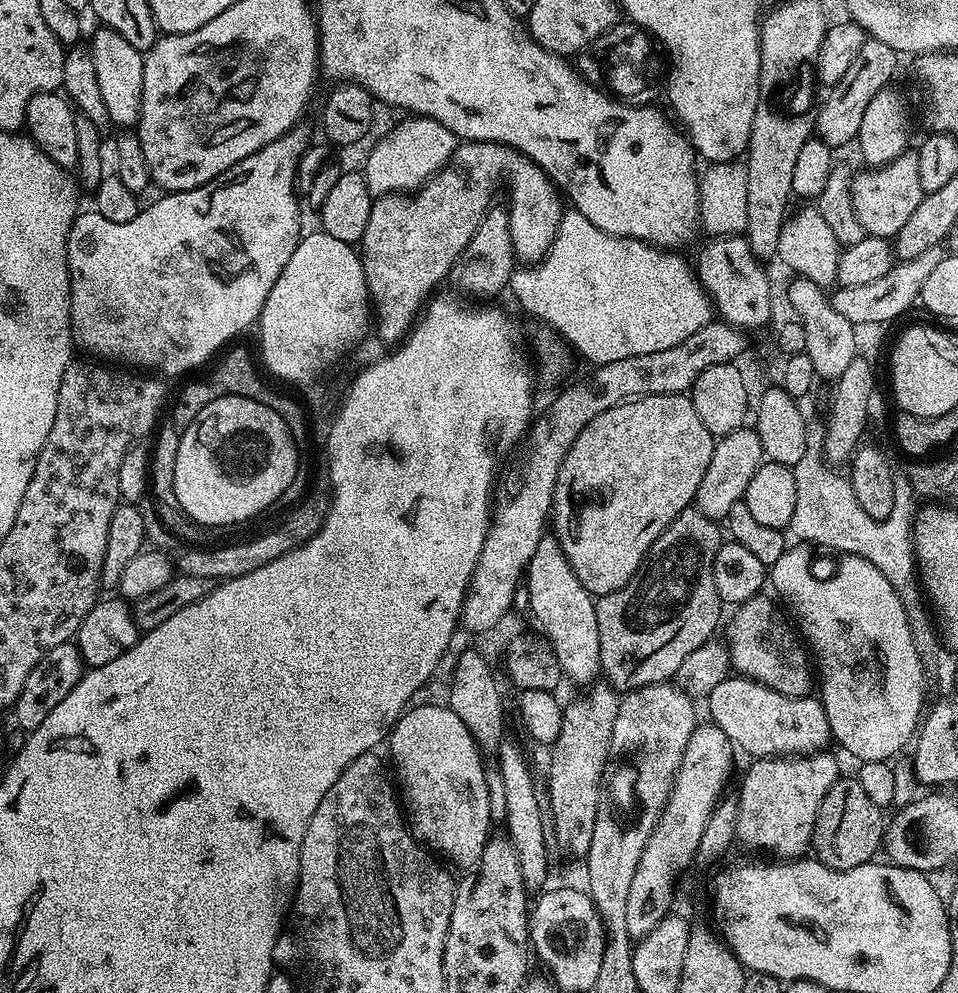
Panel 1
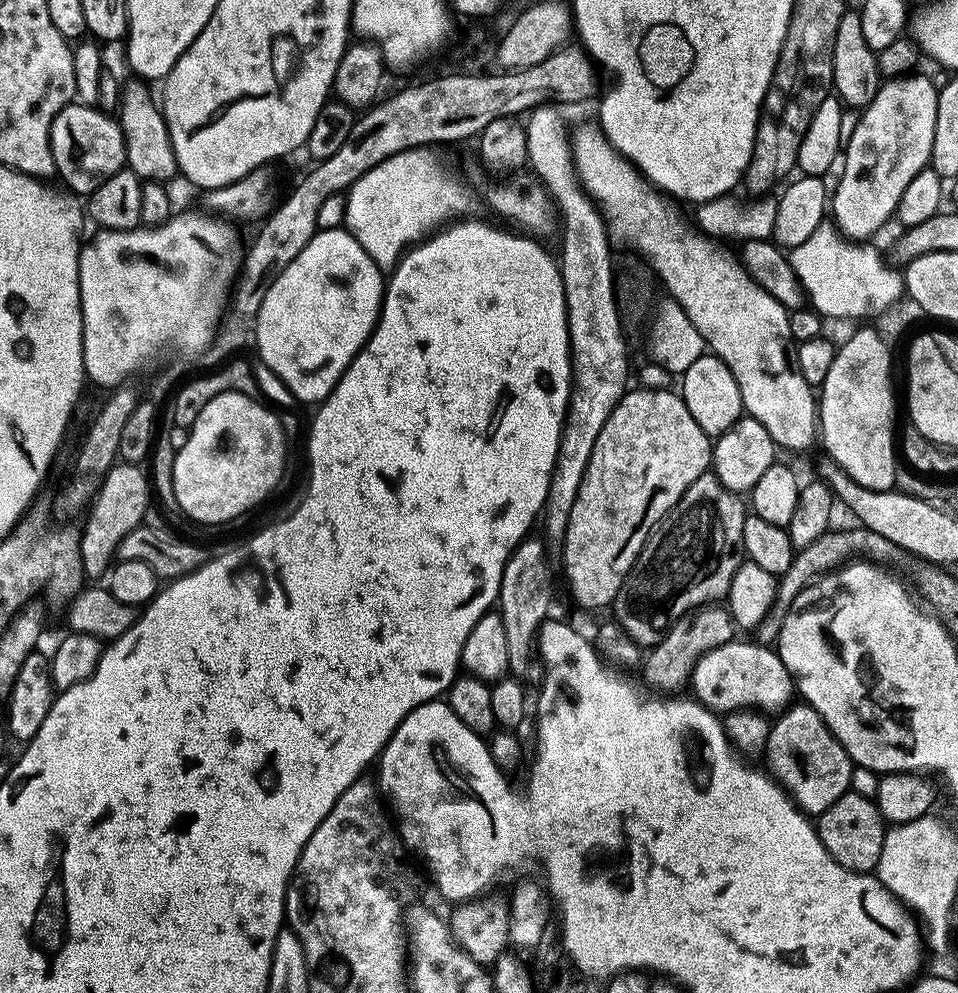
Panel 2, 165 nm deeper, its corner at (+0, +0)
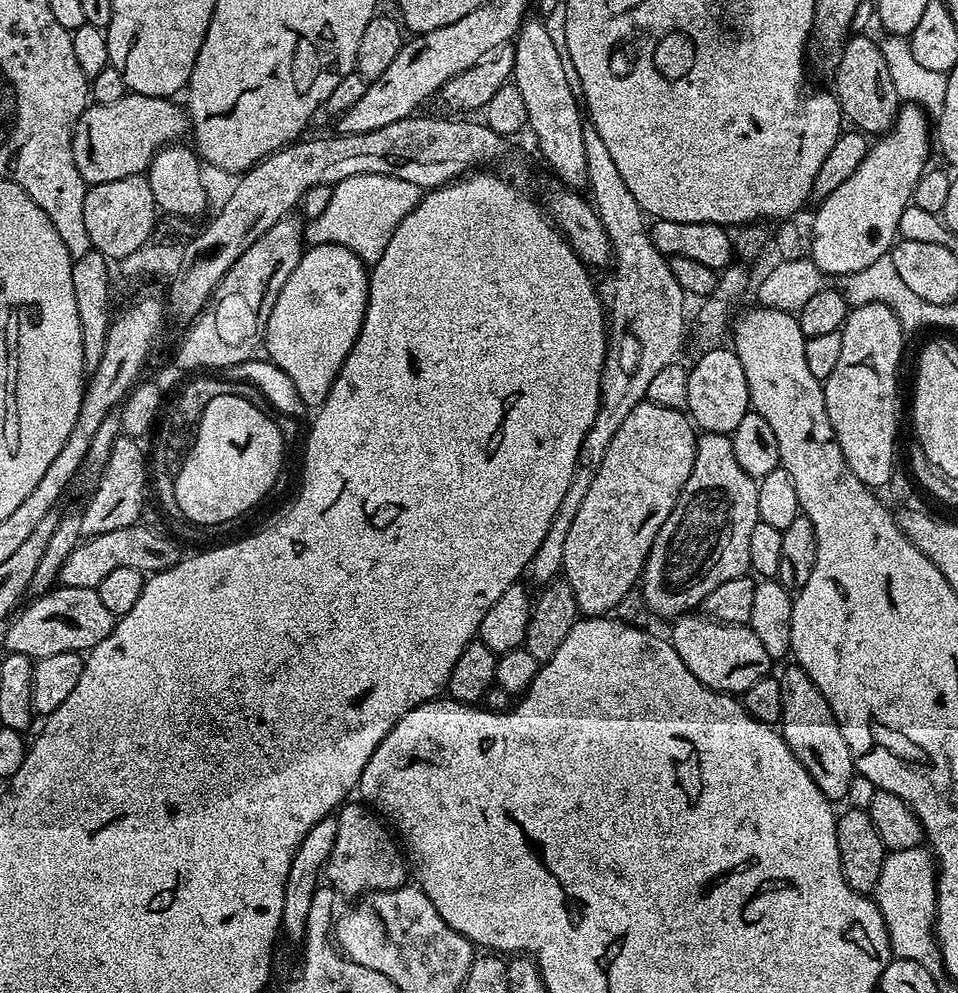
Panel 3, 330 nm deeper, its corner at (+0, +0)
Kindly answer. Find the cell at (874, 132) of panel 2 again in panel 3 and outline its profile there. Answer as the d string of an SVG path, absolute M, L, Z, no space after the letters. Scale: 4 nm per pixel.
M907 103L900 109L899 114L896 116L896 120L893 124L891 131L883 133L868 149L867 156L862 160L861 166L855 170L854 174L850 178L842 182L841 186L838 186L837 190L834 190L833 194L828 195L822 200L817 207L816 214L812 216L812 246L810 249L810 259L815 266L823 272L826 276L838 276L838 278L845 277L847 275L856 274L858 271L862 271L864 268L874 264L878 258L887 255L897 238L899 237L899 228L903 212L911 203L913 188L917 185L918 178L927 169L928 152L932 150L932 134L930 131L930 120L924 109L916 106L913 103Z

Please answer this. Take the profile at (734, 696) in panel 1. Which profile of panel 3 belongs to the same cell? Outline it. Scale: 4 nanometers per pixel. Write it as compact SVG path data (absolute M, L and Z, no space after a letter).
M685 614L671 621L670 642L678 650L678 658L706 686L716 692L743 694L759 679L769 675L770 657L766 646L758 642L758 634L743 624L721 622L703 614Z

